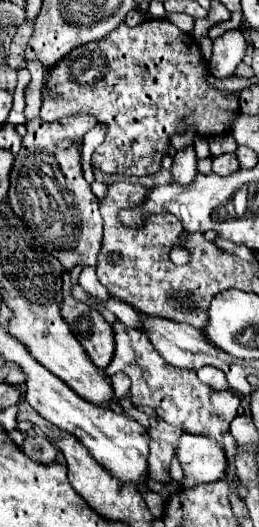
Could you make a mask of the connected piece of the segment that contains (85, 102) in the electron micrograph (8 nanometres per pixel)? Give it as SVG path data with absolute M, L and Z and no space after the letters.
M144 20L136 28L120 24L106 38L74 48L44 74L46 96L40 118L52 122L76 112L94 116L108 132L92 154L92 166L106 174L150 176L160 170L168 136L176 132L182 118L208 138L230 134L240 112L240 92L210 86L206 72L198 42L170 20Z

